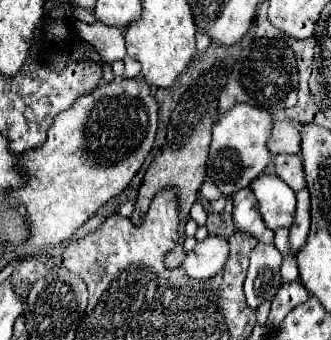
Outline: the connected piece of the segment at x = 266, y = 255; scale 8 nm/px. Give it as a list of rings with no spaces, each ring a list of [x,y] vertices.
[[[257,244],[251,250],[251,264],[245,278],[245,298],[251,310],[271,300],[281,286],[281,254],[273,244]]]

